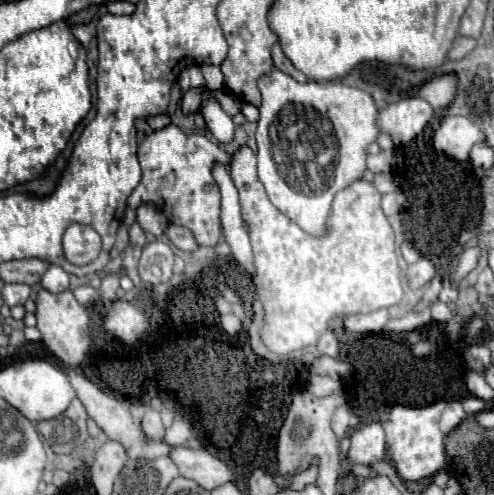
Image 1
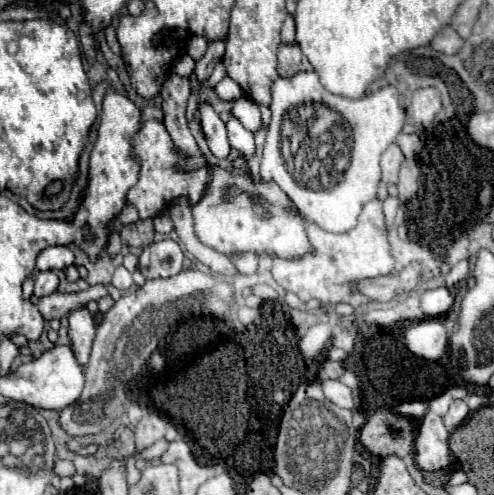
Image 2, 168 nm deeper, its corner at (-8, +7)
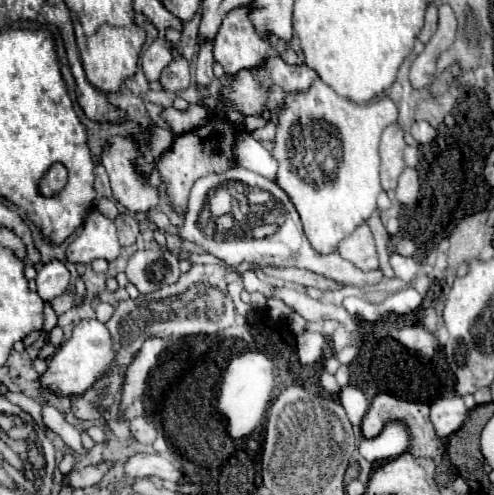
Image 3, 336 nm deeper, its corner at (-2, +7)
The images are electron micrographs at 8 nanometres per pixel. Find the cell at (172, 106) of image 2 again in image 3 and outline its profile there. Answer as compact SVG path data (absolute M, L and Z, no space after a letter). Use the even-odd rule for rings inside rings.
M178 56L162 70L160 82L170 92L178 92L178 90L188 88L190 86L190 62L184 56Z

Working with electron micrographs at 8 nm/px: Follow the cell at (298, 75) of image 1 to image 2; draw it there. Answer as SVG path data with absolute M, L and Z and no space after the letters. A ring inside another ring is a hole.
M280 44L278 48L278 74L292 76L292 72L312 70L308 58L302 54L298 44Z

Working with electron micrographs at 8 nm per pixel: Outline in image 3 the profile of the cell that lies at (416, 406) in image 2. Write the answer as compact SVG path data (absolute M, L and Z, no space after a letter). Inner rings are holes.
M460 396L440 398L430 406L430 420L440 438L448 438L450 434L454 434L462 426L466 414L468 408L464 406L464 400Z

